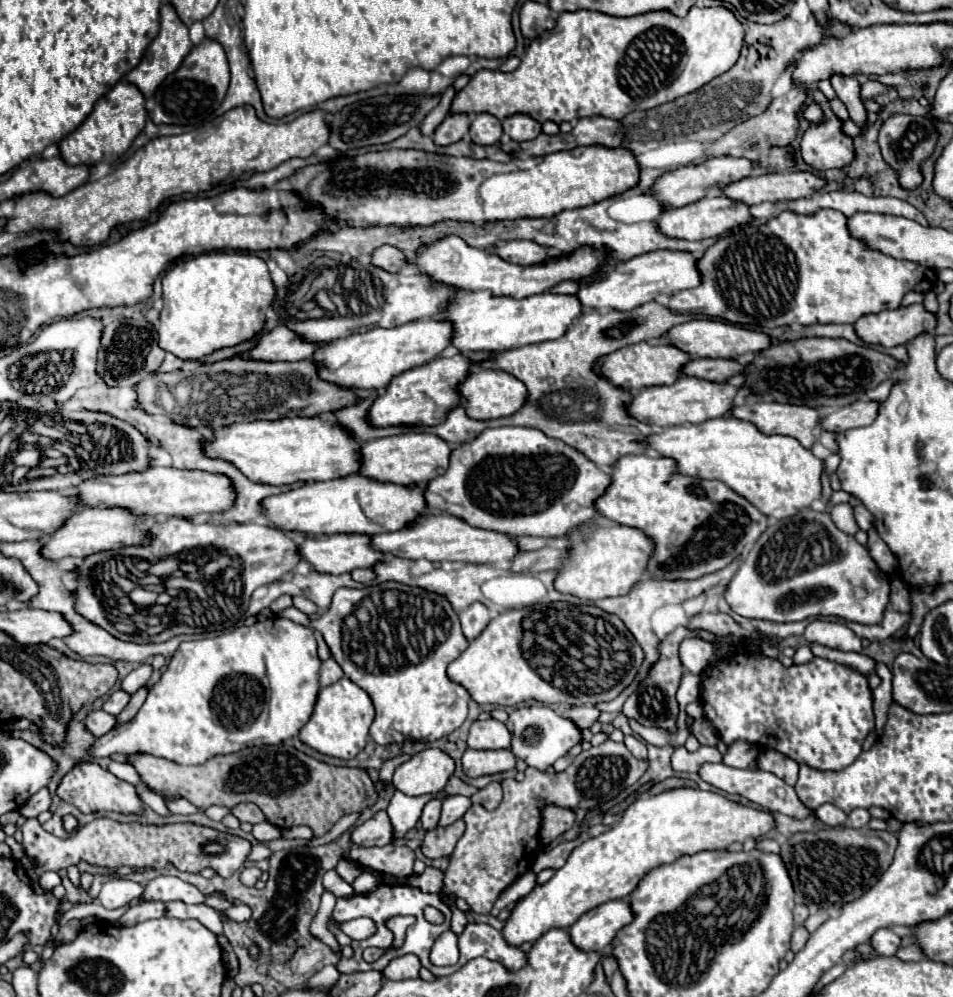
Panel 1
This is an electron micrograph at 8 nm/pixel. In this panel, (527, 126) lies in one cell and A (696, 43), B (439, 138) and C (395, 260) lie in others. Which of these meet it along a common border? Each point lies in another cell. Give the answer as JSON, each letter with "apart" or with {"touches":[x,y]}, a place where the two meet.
{"A":{"touches":[523,114]},"B":"apart","C":"apart"}

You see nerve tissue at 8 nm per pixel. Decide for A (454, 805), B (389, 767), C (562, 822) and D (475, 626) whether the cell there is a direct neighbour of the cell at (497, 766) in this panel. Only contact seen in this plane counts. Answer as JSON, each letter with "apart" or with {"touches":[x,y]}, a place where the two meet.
{"A":"apart","B":"apart","C":"apart","D":"apart"}

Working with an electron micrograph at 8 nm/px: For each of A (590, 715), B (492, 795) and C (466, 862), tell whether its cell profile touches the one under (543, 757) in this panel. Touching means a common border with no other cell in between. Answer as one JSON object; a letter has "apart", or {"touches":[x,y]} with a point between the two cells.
{"A":{"touches":[570,720]},"B":"apart","C":{"touches":[538,769]}}

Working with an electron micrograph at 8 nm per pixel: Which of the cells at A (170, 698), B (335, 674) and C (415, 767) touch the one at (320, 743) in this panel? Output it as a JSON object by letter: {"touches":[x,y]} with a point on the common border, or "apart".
{"A":{"touches":[312,712]},"B":{"touches":[332,683]},"C":"apart"}

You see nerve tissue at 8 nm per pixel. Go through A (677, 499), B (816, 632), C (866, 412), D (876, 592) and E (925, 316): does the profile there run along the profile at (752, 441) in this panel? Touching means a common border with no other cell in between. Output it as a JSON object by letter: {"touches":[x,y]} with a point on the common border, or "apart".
{"A":{"touches":[714,478]},"B":"apart","C":"apart","D":{"touches":[793,514]},"E":"apart"}

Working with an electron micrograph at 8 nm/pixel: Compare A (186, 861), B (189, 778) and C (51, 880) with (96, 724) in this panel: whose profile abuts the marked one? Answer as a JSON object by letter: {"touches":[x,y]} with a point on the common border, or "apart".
{"A":"apart","B":"apart","C":"apart"}

